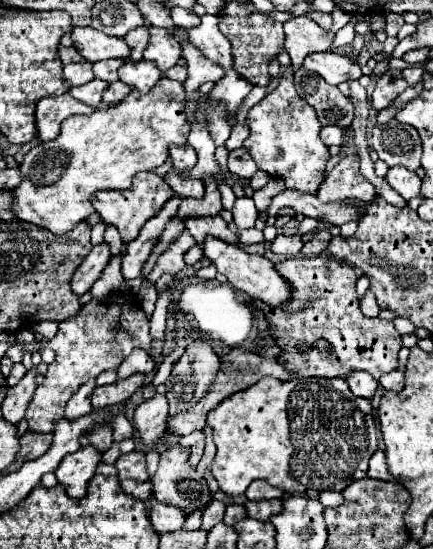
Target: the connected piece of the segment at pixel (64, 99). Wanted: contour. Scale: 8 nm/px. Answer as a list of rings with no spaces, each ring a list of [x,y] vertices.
[[[71,94],[61,96],[47,96],[39,100],[37,112],[35,112],[35,126],[37,126],[37,138],[41,142],[55,140],[59,136],[63,120],[67,120],[73,114],[93,114],[95,108],[75,100]]]

